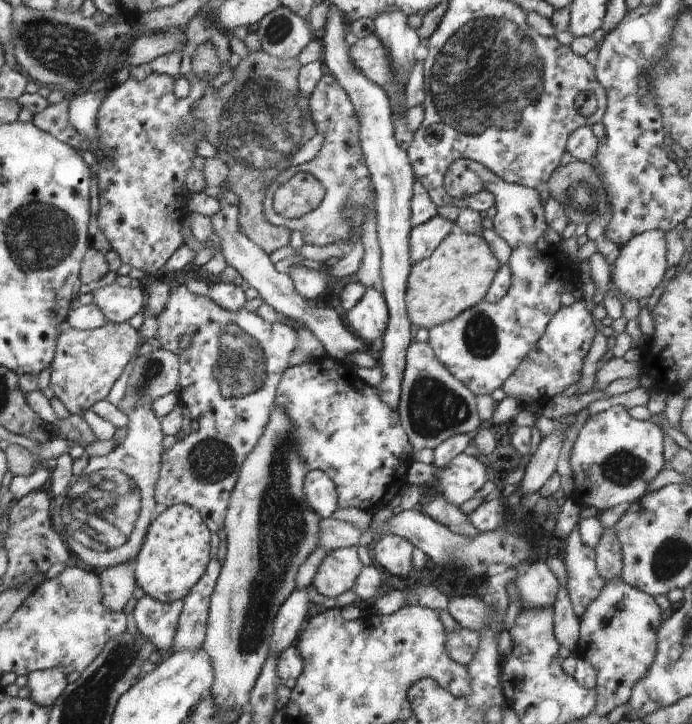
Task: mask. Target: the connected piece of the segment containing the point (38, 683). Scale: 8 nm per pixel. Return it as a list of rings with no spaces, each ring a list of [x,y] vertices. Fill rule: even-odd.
[[[48,669],[28,673],[29,699],[41,707],[50,708],[68,684],[66,682],[68,673],[63,669]]]

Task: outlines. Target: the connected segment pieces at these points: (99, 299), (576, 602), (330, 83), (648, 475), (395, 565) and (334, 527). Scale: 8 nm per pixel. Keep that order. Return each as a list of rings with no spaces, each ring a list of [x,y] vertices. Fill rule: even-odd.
[[[114,282],[102,287],[92,287],[93,302],[108,321],[123,323],[140,311],[145,311],[144,294],[140,287],[122,287]]]
[[[578,524],[567,538],[565,558],[566,585],[574,614],[581,620],[588,605],[594,602],[606,581],[597,571],[595,549],[581,541]]]
[[[325,72],[318,81],[314,92],[308,97],[310,116],[318,133],[324,134],[323,144],[316,156],[309,162],[298,166],[286,166],[270,183],[263,198],[263,215],[270,224],[287,228],[290,232],[297,230],[302,234],[304,244],[328,246],[338,242],[350,242],[357,235],[362,238],[362,225],[367,221],[367,210],[376,210],[375,189],[372,189],[370,171],[365,163],[359,143],[359,120],[348,93],[340,86],[337,78]],[[297,172],[310,173],[321,182],[325,195],[320,204],[310,212],[297,219],[280,216],[273,207],[273,194]]]
[[[614,405],[601,413],[588,415],[572,446],[570,466],[573,470],[574,490],[580,492],[580,508],[594,506],[603,512],[626,502],[632,504],[646,494],[650,480],[666,467],[663,455],[664,431],[652,420],[639,421],[630,417],[627,411],[622,405]]]
[[[384,534],[374,548],[375,564],[394,576],[408,576],[413,569],[412,544],[398,535]]]
[[[333,517],[319,520],[319,533],[317,538],[317,548],[331,551],[342,547],[358,547],[360,536],[372,528],[370,525],[366,529],[358,530],[352,524],[338,521]]]

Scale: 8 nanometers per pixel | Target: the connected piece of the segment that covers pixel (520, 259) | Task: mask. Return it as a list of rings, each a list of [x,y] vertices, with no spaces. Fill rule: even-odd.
[[[470,159],[452,161],[448,168],[443,178],[443,185],[450,197],[463,199],[482,190],[494,195],[497,212],[493,217],[493,229],[511,248],[507,265],[512,278],[507,293],[495,303],[482,300],[476,306],[461,312],[456,318],[428,331],[428,344],[432,347],[436,358],[476,397],[479,394],[492,394],[496,388],[500,388],[540,340],[552,317],[561,308],[560,294],[564,290],[568,291],[568,284],[571,282],[572,275],[576,273],[576,261],[567,258],[562,253],[560,245],[551,245],[544,239],[549,226],[538,189],[507,183],[479,162]]]

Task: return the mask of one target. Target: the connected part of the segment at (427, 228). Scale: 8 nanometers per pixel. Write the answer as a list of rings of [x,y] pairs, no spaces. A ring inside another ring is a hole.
[[[433,216],[428,222],[413,227],[409,236],[410,262],[428,258],[428,255],[450,234],[456,231],[455,223],[443,216]]]

